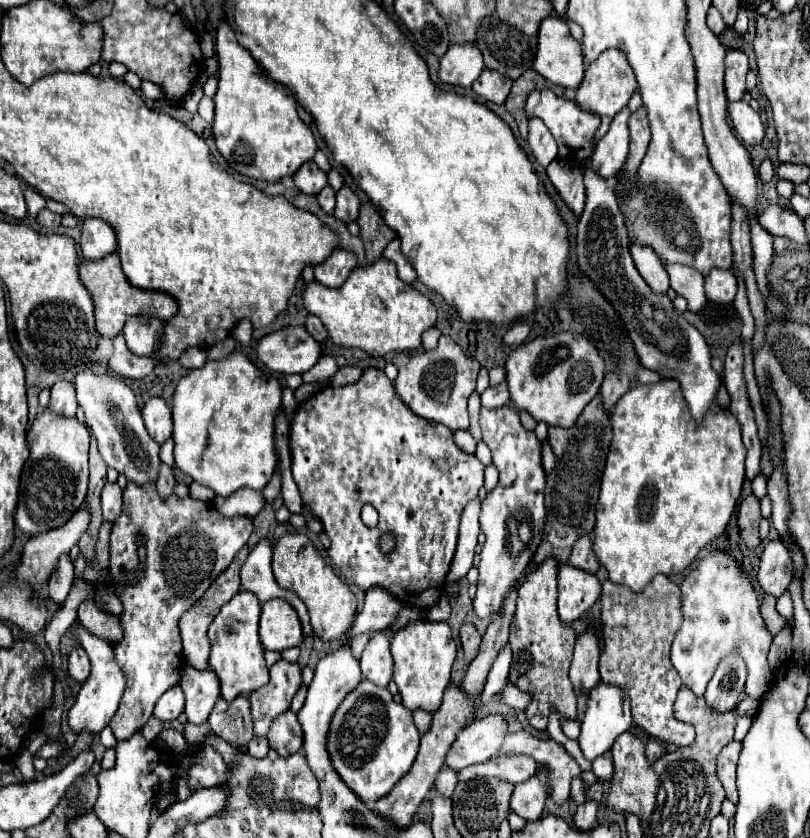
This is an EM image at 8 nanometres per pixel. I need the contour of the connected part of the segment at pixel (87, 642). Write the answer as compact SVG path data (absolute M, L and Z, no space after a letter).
M80 623L72 625L72 627L66 631L66 635L74 637L74 639L80 643L80 647L88 653L90 663L92 663L92 673L90 673L88 681L82 683L82 689L80 689L80 693L78 693L78 697L76 697L76 703L74 703L74 707L70 709L70 719L68 719L68 723L70 723L70 727L72 727L74 731L86 729L86 731L90 731L90 733L100 733L100 731L110 723L110 719L114 717L114 713L116 713L116 709L118 709L118 703L120 703L122 693L124 693L124 689L126 689L126 675L124 675L124 671L120 671L120 667L118 667L118 663L116 663L116 659L114 659L114 651L112 651L112 643L110 643L110 641L92 635L92 633L90 633L88 629L84 629Z

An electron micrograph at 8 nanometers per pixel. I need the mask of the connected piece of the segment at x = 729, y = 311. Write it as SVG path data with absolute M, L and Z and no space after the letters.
M708 303L704 311L698 313L686 311L684 317L706 337L712 355L722 361L726 357L728 347L740 339L742 317L738 315L734 305Z

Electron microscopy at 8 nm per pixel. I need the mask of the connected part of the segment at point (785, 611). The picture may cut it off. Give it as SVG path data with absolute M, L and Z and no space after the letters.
M786 591L782 597L778 597L778 601L776 601L776 611L778 611L784 619L792 619L792 599L790 599L788 591Z

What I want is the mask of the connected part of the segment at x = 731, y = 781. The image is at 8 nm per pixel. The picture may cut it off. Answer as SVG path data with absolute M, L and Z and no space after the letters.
M732 741L728 743L720 755L718 755L718 779L726 791L726 799L730 799L732 803L738 803L738 791L736 791L736 761L738 761L738 755L740 755L740 749L742 745Z

